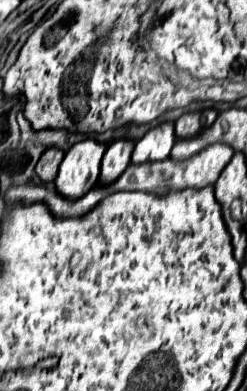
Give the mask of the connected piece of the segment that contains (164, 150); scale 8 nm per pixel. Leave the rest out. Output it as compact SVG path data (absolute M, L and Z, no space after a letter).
M166 122L162 126L152 128L136 146L132 152L132 164L144 164L144 162L160 162L166 160L172 144L176 142L174 136L174 124Z

